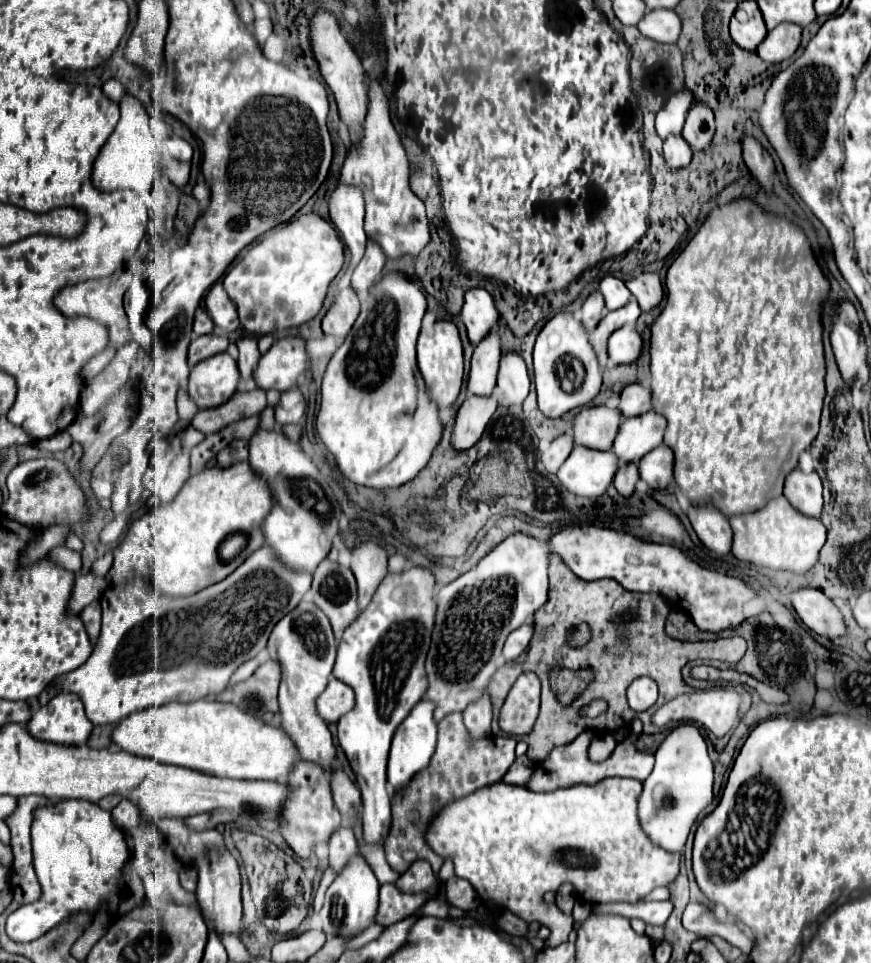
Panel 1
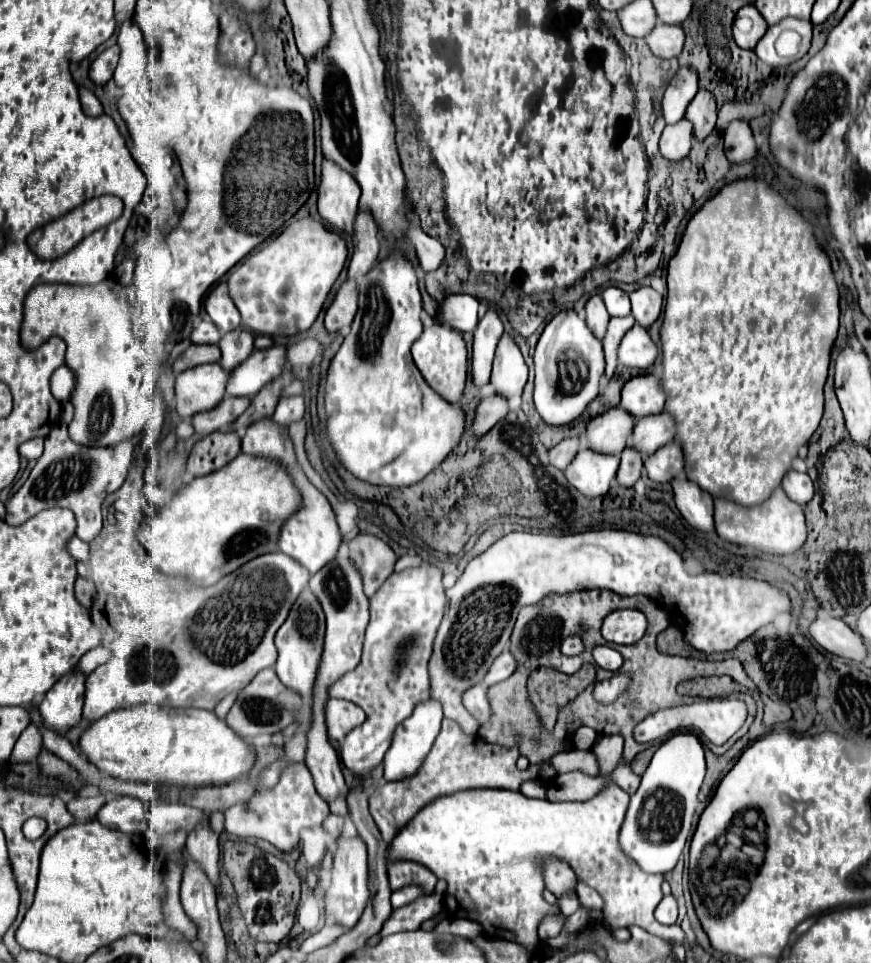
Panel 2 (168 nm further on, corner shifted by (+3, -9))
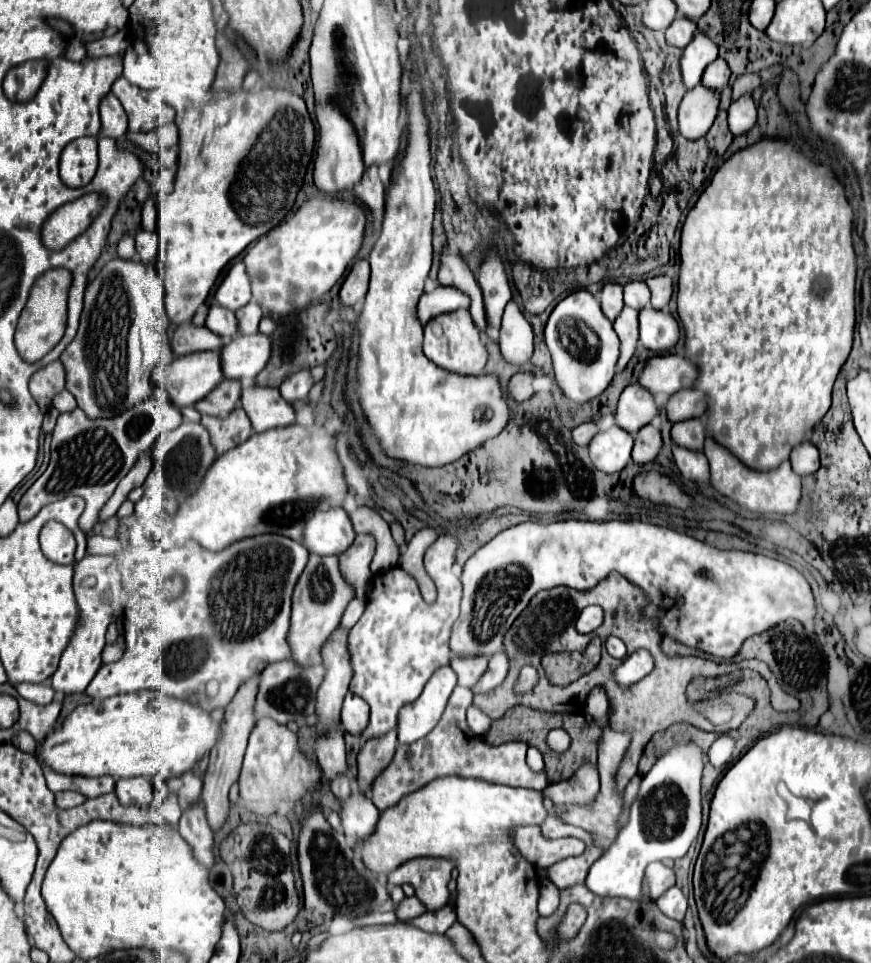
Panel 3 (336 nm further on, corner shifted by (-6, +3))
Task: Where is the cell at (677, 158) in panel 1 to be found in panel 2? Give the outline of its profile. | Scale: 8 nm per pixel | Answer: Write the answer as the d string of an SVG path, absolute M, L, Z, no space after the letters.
M687 119L667 125L659 141L661 155L671 161L679 161L687 157L687 153L691 151L691 145L693 145L693 125Z

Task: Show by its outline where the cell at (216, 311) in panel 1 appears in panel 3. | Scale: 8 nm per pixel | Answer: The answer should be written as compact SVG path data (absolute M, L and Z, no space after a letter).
M236 261L226 277L222 279L220 287L216 289L214 293L218 305L230 309L230 311L238 311L240 307L244 307L248 301L250 301L250 281L246 277L246 271L244 271L244 263L242 261Z

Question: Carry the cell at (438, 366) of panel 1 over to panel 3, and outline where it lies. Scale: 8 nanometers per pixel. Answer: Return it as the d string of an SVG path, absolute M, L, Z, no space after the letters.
M452 311L430 319L424 327L424 355L436 363L438 367L458 373L458 375L480 375L486 365L486 347L480 339L480 331L476 329L468 311Z

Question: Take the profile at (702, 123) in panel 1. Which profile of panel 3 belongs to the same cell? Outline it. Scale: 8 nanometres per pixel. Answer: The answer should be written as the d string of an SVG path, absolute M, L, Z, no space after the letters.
M716 59L714 63L710 63L710 67L706 67L704 77L702 77L702 85L714 93L720 93L730 79L730 69L726 67L724 59Z

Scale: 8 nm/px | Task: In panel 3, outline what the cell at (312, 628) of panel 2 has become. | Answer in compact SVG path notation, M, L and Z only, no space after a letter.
M310 555L310 561L294 589L292 619L290 619L290 633L288 633L292 659L298 665L308 667L320 663L320 649L326 643L330 631L338 627L348 603L350 603L350 587L346 587L346 581L338 571L338 559Z

